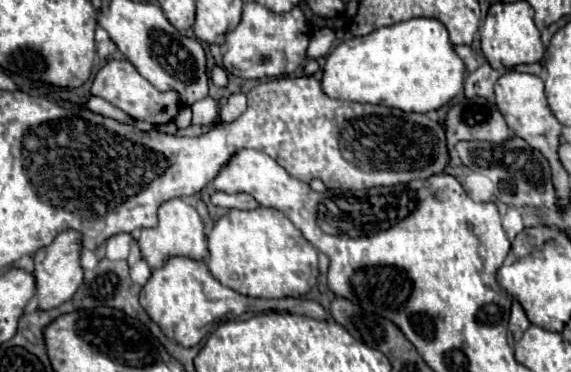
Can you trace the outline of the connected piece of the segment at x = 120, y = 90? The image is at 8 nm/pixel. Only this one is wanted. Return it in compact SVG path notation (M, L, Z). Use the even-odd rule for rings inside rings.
M122 59L122 61L108 61L94 77L92 87L90 87L92 95L98 95L106 101L110 101L112 105L120 107L124 113L128 113L132 119L142 119L148 121L152 125L160 125L160 123L170 123L176 113L180 111L182 103L178 99L176 91L168 91L168 93L160 93L156 91L136 69L130 61Z

